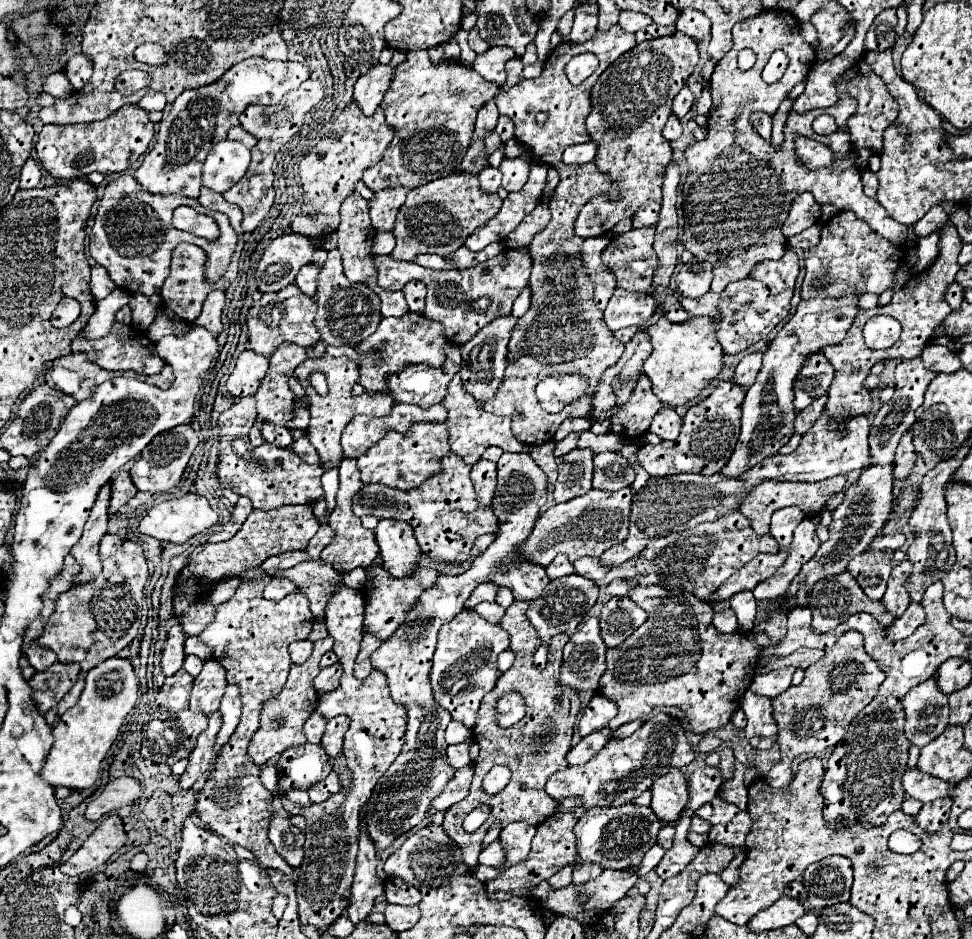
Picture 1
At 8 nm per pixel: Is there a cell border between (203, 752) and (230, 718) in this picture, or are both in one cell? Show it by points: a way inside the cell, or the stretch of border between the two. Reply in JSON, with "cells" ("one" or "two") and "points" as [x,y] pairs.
{"cells":"two","points":[[213,764],[212,759],[214,756],[215,740],[222,726],[222,714],[219,709]]}

